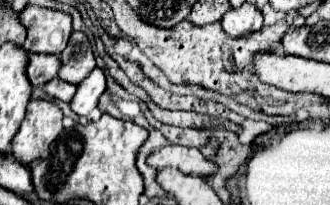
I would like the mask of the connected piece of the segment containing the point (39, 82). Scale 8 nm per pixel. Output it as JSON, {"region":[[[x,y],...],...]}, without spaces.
{"region":[[[30,54],[26,76],[32,86],[44,86],[58,72],[58,56],[54,54]]]}

